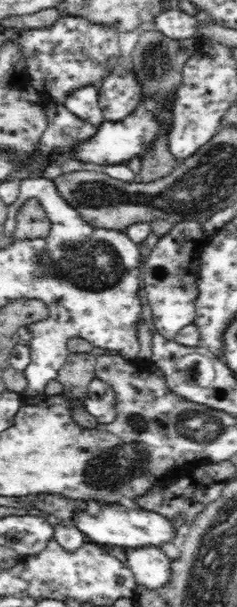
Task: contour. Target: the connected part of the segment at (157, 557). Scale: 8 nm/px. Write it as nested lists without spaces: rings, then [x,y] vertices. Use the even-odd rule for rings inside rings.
[[[159,547],[128,550],[127,566],[138,586],[157,590],[171,580],[171,559]]]

